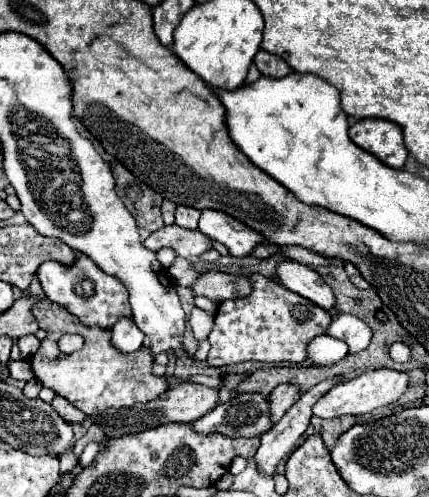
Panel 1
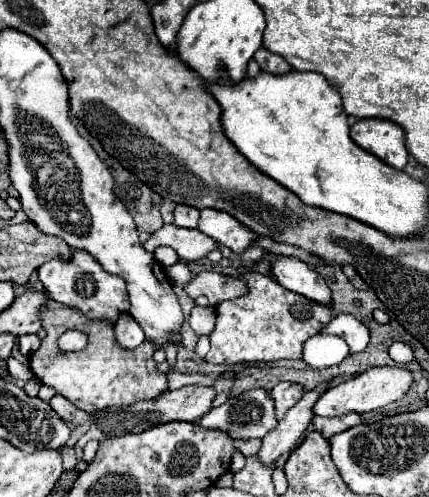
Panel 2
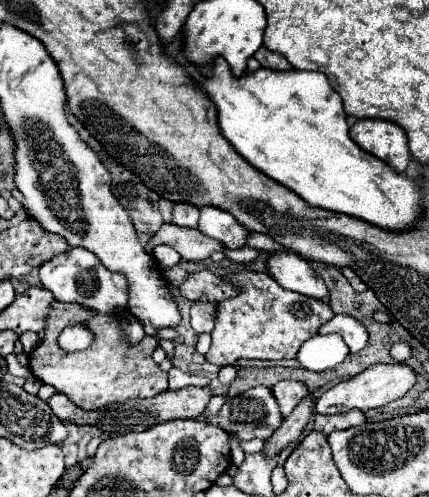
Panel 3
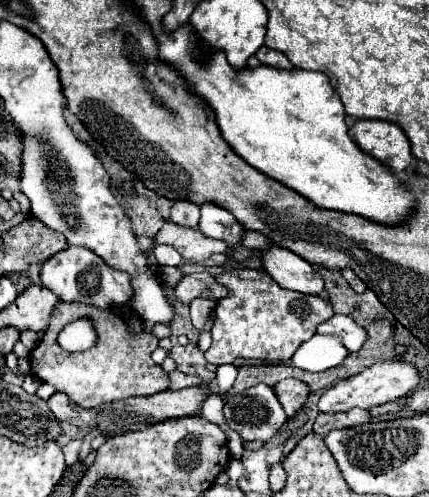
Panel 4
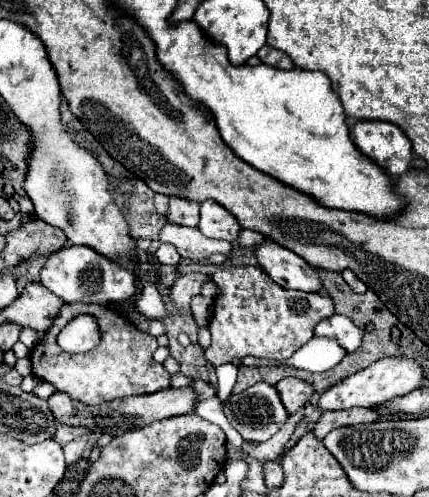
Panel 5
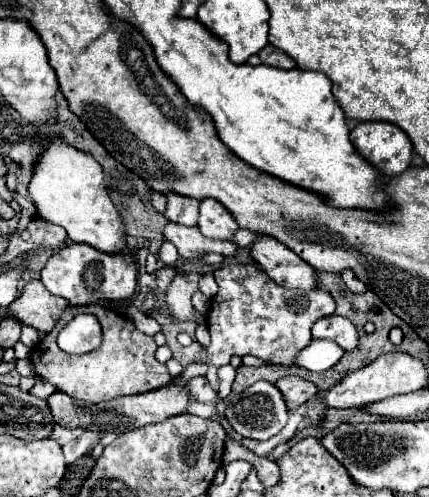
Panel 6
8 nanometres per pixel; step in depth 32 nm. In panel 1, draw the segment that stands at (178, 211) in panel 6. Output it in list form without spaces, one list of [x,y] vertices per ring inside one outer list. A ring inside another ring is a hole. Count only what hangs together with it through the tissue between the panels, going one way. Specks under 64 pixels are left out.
[[[178,206],[176,208],[176,224],[182,228],[196,228],[200,218],[200,210],[190,206]]]

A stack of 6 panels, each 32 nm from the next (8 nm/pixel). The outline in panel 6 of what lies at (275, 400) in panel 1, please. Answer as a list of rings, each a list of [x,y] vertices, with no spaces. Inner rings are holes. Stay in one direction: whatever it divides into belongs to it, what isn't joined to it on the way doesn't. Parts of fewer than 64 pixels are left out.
[[[284,376],[276,382],[276,388],[280,392],[284,392],[284,400],[288,404],[288,410],[298,408],[300,404],[304,404],[306,400],[310,400],[312,396],[318,394],[318,388],[300,376]]]

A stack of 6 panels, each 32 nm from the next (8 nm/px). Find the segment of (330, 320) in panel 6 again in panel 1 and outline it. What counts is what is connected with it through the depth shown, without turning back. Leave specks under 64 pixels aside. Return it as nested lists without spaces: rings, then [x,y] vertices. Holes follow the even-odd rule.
[[[338,314],[338,318],[334,318],[326,328],[326,334],[344,340],[352,354],[364,350],[372,338],[372,330],[352,314]]]

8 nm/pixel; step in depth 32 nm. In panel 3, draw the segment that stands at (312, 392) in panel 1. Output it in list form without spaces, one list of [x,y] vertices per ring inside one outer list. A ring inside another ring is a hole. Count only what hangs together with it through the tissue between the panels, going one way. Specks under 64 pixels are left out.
[[[308,394],[308,398],[304,398],[304,402],[298,404],[298,408],[290,416],[284,418],[284,424],[264,444],[268,456],[280,452],[282,448],[286,448],[292,440],[296,440],[302,434],[304,426],[310,420],[310,414],[312,414],[312,408],[310,406],[312,406],[312,394]]]

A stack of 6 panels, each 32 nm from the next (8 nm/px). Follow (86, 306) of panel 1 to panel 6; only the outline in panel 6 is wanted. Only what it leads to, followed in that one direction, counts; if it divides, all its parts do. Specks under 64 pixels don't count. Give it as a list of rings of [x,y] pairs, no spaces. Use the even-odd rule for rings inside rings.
[[[70,244],[62,250],[58,250],[44,266],[42,270],[42,284],[58,296],[64,296],[70,300],[70,304],[92,304],[100,298],[104,300],[126,300],[136,292],[136,282],[138,282],[138,270],[136,270],[136,262],[134,262],[134,252],[132,248],[122,248],[116,254],[106,254],[100,252],[88,244]]]

